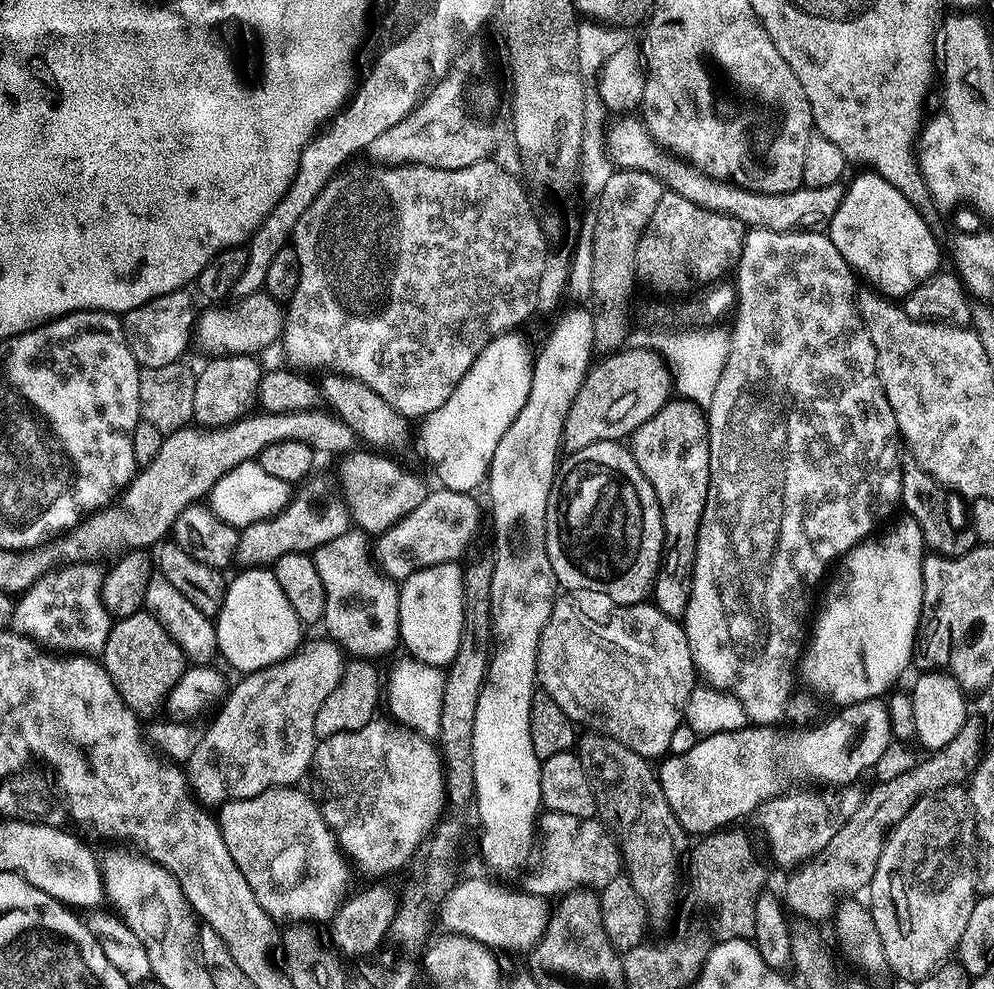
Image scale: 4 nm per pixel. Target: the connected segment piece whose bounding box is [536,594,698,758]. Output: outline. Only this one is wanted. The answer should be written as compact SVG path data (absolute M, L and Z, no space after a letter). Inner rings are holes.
M563 594L557 595L550 618L540 631L536 678L542 691L566 710L573 724L588 724L584 726L614 737L639 756L660 758L668 752L674 730L685 723L688 699L698 686L698 673L683 623L662 614L652 602L636 604L636 610L642 612L634 614L644 614L638 616L642 620L642 634L638 636L648 648L628 648L632 654L624 654L626 658L622 658L620 670L604 668L592 672L584 670L586 658L574 654L578 640L574 638L574 612L570 600Z

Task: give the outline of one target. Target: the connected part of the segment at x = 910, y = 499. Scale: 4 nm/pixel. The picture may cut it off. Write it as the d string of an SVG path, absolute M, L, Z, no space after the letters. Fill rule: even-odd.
M911 458L900 462L900 504L922 530L925 545L937 556L965 556L978 541L972 529L972 517L965 497L939 484L931 474Z

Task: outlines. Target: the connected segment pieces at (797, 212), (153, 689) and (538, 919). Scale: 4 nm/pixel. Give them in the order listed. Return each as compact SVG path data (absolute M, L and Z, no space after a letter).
M620 114L607 125L607 154L617 169L633 168L646 174L654 174L664 183L665 189L682 194L694 206L721 212L741 220L748 228L765 228L775 232L820 230L834 218L844 197L843 183L821 188L795 188L786 194L762 194L740 188L727 180L719 180L706 174L699 165L665 148L656 140L651 128L636 114Z
M141 610L119 617L106 638L102 663L110 674L122 702L137 714L152 712L167 699L168 691L180 681L186 661L178 642L170 638L155 614Z
M476 876L473 880L461 879L449 893L441 900L438 909L438 922L445 928L444 932L453 937L465 940L477 940L493 950L505 948L508 952L527 953L539 942L544 933L543 928L548 925L550 904L545 897L536 896L527 890L515 892L512 888L503 888L500 884L491 884L488 880Z

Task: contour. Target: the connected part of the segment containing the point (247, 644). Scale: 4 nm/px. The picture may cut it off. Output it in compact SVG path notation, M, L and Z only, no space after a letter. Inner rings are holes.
M245 567L240 571L244 572L228 580L228 589L214 623L216 647L222 660L224 656L230 667L247 674L285 660L297 651L302 643L302 625L286 594L282 594L275 571L267 567Z

